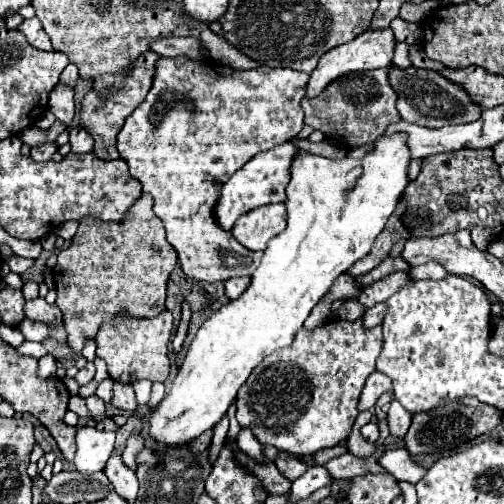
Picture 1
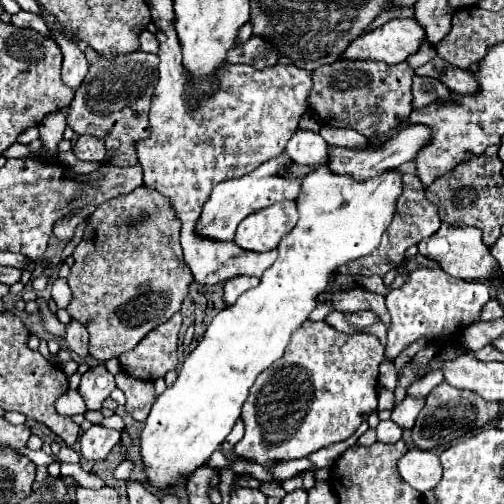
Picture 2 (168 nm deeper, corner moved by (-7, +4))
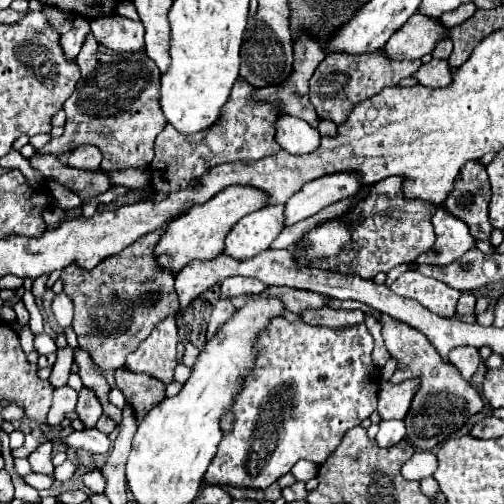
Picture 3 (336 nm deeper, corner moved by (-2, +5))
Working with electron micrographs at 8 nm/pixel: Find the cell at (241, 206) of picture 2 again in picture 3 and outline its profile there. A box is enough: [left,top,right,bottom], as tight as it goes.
[155,185,269,273]

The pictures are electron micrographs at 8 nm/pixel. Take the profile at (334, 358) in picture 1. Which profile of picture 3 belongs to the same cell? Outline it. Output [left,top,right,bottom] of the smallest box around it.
[205,319,379,489]

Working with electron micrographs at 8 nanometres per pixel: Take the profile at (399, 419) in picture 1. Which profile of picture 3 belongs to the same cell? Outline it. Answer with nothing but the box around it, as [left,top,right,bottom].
[377,377,421,419]

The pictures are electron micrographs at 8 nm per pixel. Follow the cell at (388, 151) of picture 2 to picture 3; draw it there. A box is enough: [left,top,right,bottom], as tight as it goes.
[285,171,361,225]

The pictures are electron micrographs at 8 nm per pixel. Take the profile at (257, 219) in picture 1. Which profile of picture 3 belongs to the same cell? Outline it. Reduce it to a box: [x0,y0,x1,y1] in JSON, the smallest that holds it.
[225,205,285,259]

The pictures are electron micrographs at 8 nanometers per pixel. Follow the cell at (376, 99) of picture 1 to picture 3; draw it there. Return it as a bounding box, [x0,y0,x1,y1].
[309,51,421,125]

